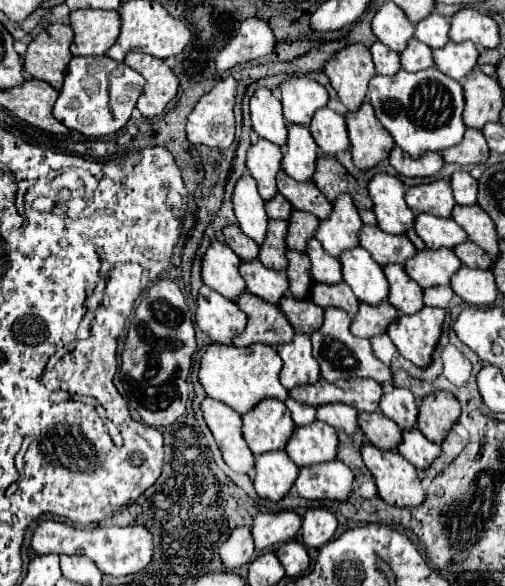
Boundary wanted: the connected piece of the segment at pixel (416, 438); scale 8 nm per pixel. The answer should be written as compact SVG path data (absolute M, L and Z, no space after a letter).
M418 429L416 431L404 431L402 443L398 445L398 453L408 459L418 469L428 469L432 463L440 457L442 449L436 443L430 443Z

